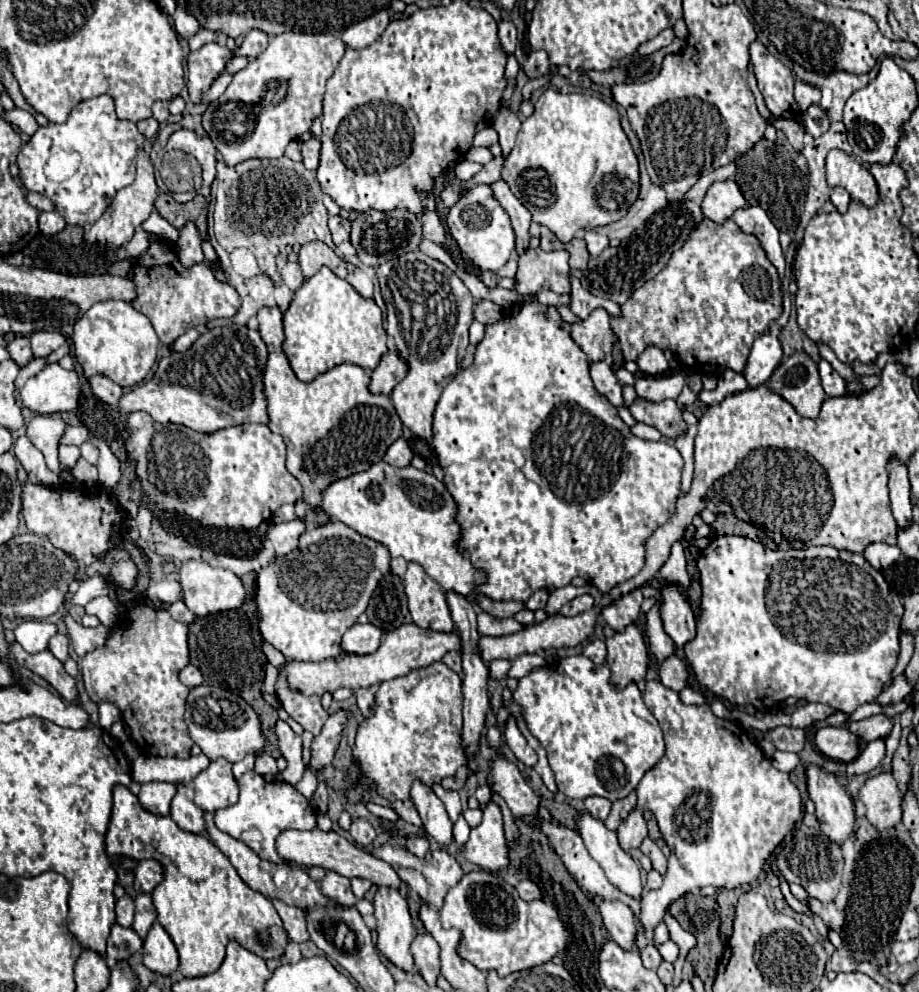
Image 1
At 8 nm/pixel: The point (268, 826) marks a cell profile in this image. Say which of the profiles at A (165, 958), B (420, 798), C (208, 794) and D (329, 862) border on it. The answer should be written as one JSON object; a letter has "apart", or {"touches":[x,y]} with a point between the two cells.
{"A":"apart","B":"apart","C":{"touches":[231,804]},"D":{"touches":[285,831]}}

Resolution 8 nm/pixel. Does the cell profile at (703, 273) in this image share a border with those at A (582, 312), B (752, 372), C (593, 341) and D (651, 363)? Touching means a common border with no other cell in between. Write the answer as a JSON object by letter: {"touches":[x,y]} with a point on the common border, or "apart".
{"A":{"touches":[621,313]},"B":{"touches":[750,348]},"C":{"touches":[612,328]},"D":{"touches":[646,346]}}

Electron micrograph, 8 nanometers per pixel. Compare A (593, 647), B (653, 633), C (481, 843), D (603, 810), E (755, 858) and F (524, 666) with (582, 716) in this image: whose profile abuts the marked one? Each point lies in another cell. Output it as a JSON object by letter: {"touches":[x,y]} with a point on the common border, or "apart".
{"A":{"touches":[592,660]},"B":"apart","C":"apart","D":{"touches":[599,796]},"E":{"touches":[662,735]},"F":{"touches":[531,671]}}

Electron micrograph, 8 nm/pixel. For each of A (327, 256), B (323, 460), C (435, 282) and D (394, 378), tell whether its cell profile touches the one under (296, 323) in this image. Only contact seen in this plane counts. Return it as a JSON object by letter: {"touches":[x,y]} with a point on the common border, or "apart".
{"A":{"touches":[330,269]},"B":{"touches":[321,373]},"C":{"touches":[385,331]},"D":{"touches":[380,359]}}

